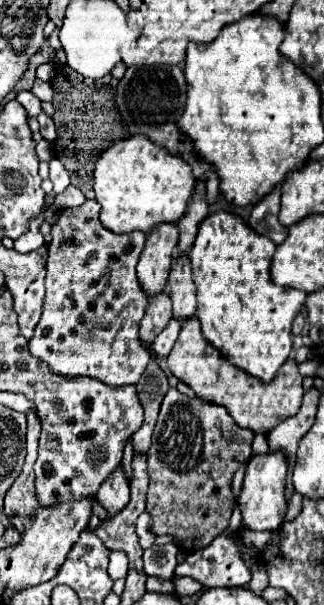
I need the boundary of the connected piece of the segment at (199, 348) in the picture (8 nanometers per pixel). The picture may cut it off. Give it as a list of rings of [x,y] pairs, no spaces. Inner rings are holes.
[[[196,318],[184,320],[180,336],[168,356],[168,368],[178,380],[188,384],[198,398],[224,406],[238,426],[248,428],[254,434],[268,434],[282,420],[296,416],[302,404],[302,376],[298,374],[298,364],[294,360],[288,360],[284,368],[280,368],[276,380],[260,384],[260,380],[248,376],[244,370],[224,360],[212,346],[208,346]]]

